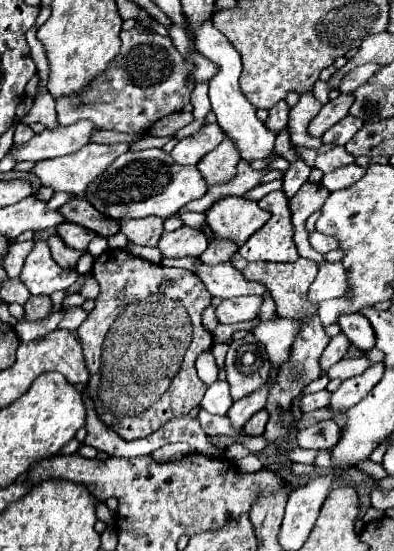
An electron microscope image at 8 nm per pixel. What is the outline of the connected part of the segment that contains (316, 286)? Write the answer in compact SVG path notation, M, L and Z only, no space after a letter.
M325 261L325 263L319 265L319 273L309 287L307 301L319 303L319 301L325 301L325 299L343 297L345 293L347 293L347 275L343 271L343 265Z

